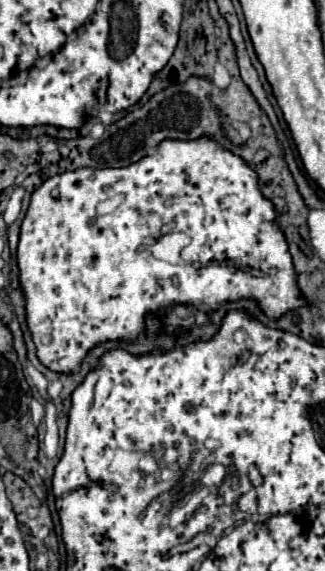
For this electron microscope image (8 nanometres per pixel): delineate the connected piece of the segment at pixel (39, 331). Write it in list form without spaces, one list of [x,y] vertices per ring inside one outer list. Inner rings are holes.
[[[202,137],[202,141],[164,141],[162,145],[158,145],[156,155],[146,157],[146,161],[138,161],[138,165],[130,165],[126,169],[78,169],[78,171],[66,171],[66,173],[60,173],[56,177],[46,179],[42,183],[42,187],[38,187],[32,195],[30,207],[26,211],[26,219],[22,221],[20,245],[18,245],[20,283],[22,283],[22,289],[26,293],[26,321],[28,321],[28,327],[32,331],[32,339],[34,339],[36,349],[38,349],[38,359],[52,371],[72,373],[78,367],[78,363],[82,361],[82,357],[88,353],[90,347],[98,345],[100,341],[114,341],[114,339],[134,341],[144,329],[142,321],[144,321],[144,315],[148,311],[162,311],[162,309],[168,309],[174,303],[188,303],[188,305],[194,305],[198,311],[212,311],[226,301],[250,297],[250,299],[256,299],[260,303],[262,311],[272,319],[278,319],[286,311],[304,305],[304,299],[298,295],[296,273],[294,273],[294,267],[292,267],[292,257],[288,253],[286,239],[284,239],[282,231],[276,227],[274,219],[276,219],[274,205],[272,205],[272,201],[262,197],[262,193],[258,189],[256,173],[238,155],[224,151],[220,145],[214,145],[214,141],[210,141],[206,137]],[[114,195],[124,195],[122,205],[110,215],[96,215],[96,205],[100,201],[114,197]],[[168,197],[172,197],[172,205],[166,205]],[[160,215],[166,217],[164,223],[162,223],[162,225],[168,225],[166,233],[182,231],[192,239],[190,245],[182,251],[182,259],[184,259],[182,265],[170,265],[170,263],[158,261],[148,249],[150,245],[154,245],[162,237]]]

